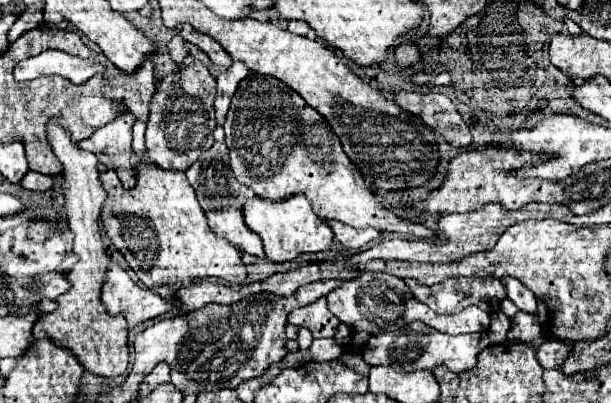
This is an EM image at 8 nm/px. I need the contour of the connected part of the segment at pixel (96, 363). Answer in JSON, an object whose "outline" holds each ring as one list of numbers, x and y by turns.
{"outline":[[51,117,47,123,47,135,49,145,55,153,55,157,63,165,63,195,65,195,65,213,67,213,67,225,73,231,73,253,79,257,79,261,73,265,71,271,67,271,67,281,71,283,71,289,57,297,57,309,53,313,43,313,35,325,33,335,35,339,51,337,59,345,69,347,79,363,97,375,103,377,117,377,127,371,129,361,129,349,127,349,127,323,125,317,111,317,103,303,101,303,101,285,105,281,105,269,107,269,107,253,101,243,101,229,99,229,99,217,103,203,107,199,107,193,99,181,99,161,91,151,79,149,79,145,59,127,57,119]]}

